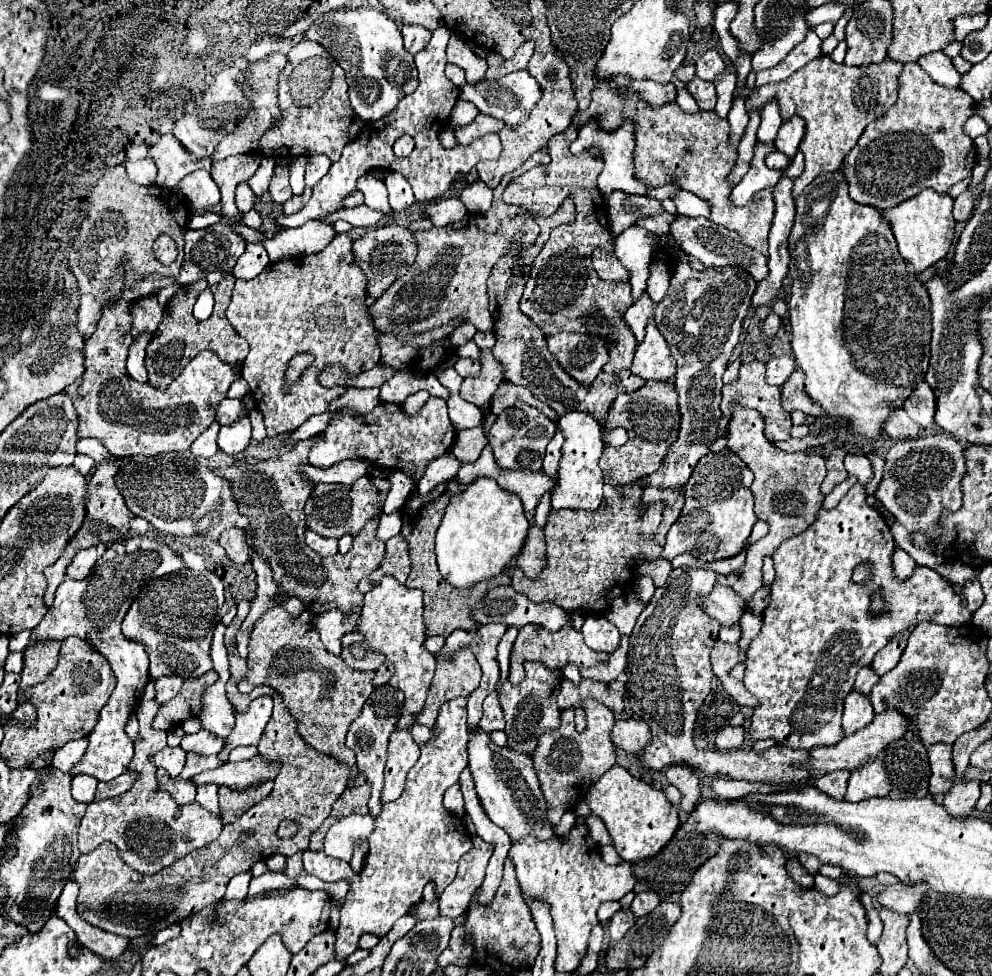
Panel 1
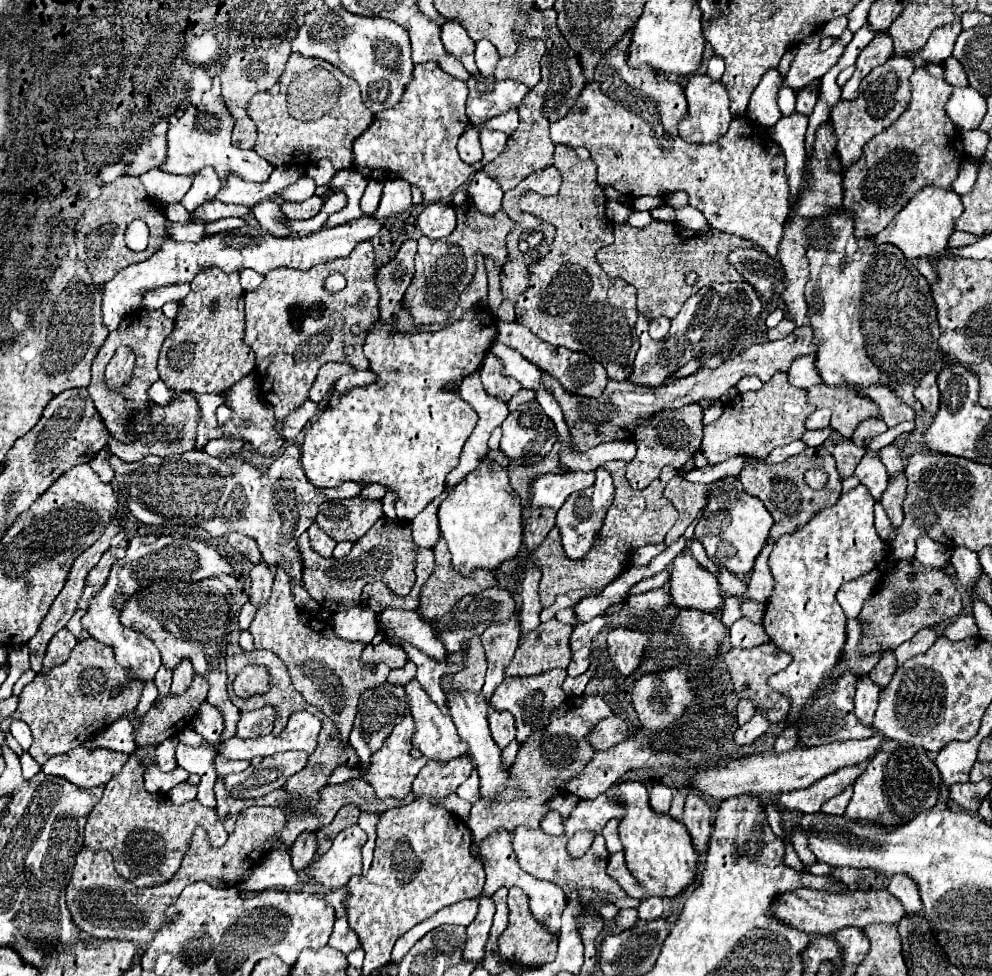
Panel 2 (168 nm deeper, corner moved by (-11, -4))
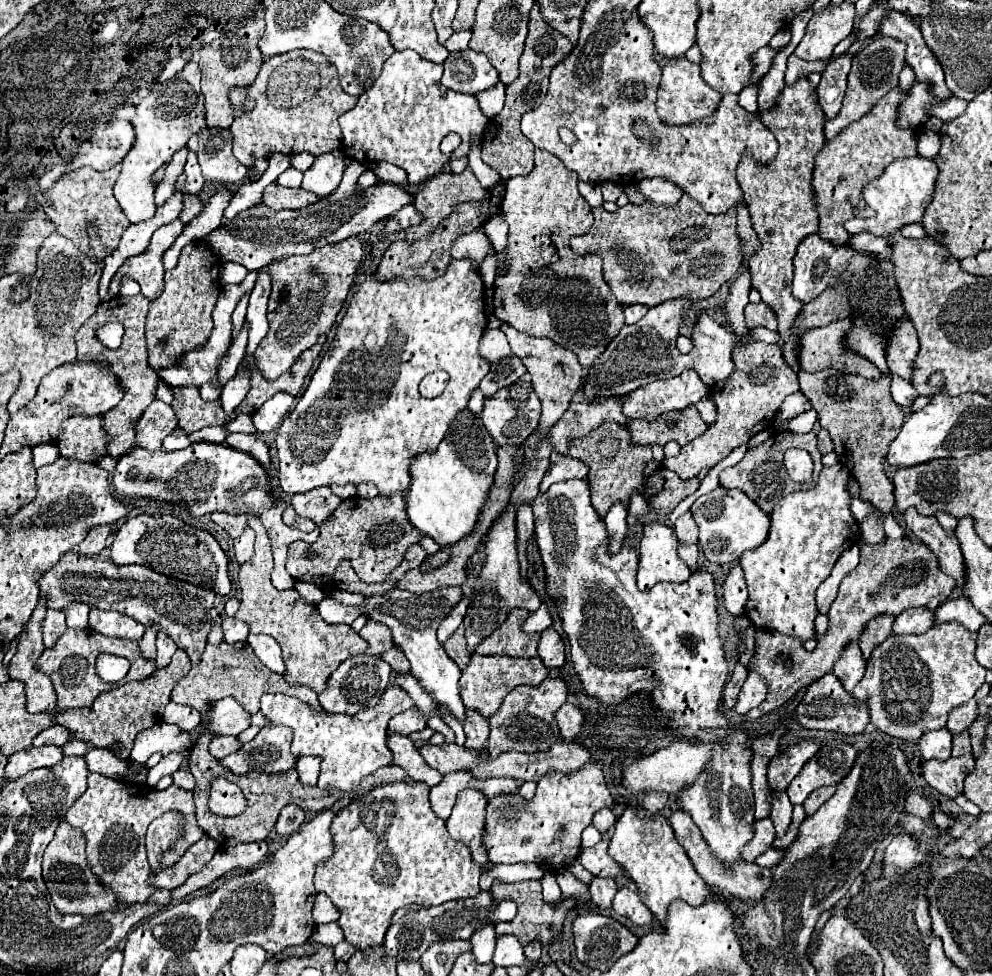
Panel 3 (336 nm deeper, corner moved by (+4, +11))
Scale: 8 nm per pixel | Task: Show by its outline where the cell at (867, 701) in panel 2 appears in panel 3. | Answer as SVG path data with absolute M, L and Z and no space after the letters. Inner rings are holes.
M851 641L845 645L845 649L841 651L839 659L833 665L833 673L849 691L857 685L857 681L861 681L861 677L865 675L865 659L857 649L857 643Z

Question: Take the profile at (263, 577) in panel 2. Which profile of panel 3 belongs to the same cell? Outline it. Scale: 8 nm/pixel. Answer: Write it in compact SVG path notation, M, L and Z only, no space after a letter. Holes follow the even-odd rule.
M247 527L243 535L235 539L235 557L239 563L249 561L249 557L253 555L253 541L255 541L255 533L251 527Z

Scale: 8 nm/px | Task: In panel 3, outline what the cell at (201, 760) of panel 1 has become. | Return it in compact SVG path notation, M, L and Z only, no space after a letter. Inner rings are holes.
M219 735L219 737L215 737L215 739L211 741L209 751L211 751L213 757L223 759L223 757L235 753L239 747L241 747L241 743L237 741L237 737L225 737L225 735Z

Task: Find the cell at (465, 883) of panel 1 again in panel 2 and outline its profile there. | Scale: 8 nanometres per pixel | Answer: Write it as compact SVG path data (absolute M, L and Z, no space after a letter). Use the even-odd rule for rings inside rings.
M580 696L568 698L564 706L552 712L552 720L542 734L534 734L530 740L520 746L520 752L512 764L512 790L506 790L504 796L488 808L482 800L472 806L470 820L466 822L472 830L474 840L480 844L484 836L488 838L496 830L514 832L518 826L526 828L540 828L542 818L550 812L550 800L564 792L566 784L584 772L588 760L596 754L594 746L590 744L590 734L600 720L612 716L612 708L602 696ZM520 788L520 790L514 790Z

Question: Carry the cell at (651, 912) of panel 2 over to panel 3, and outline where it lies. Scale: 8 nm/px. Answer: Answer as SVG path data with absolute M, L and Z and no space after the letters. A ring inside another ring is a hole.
M623 887L617 891L615 899L613 899L613 911L619 915L625 915L633 921L633 925L651 925L653 923L653 915L649 913L649 909L645 909L645 905L639 899L639 893Z

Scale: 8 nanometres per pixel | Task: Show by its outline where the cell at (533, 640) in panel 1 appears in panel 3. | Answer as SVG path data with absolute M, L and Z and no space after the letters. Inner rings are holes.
M513 609L513 613L509 613L507 621L495 633L491 633L485 641L481 641L475 647L475 651L479 655L507 653L509 657L535 657L539 633L535 633L535 635L521 633L521 621L525 621L527 615L529 615L529 611L525 611L525 609Z

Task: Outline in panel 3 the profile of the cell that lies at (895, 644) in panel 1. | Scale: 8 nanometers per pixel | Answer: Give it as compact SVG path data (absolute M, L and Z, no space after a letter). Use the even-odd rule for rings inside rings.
M915 607L915 609L905 609L903 613L897 615L893 623L893 633L903 635L903 633L925 633L935 625L935 611L925 609L925 607Z

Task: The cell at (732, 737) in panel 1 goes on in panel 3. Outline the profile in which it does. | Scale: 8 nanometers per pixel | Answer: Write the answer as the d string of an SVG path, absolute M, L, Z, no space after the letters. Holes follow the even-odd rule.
M749 671L749 677L747 677L747 681L741 687L735 711L739 715L745 715L749 709L759 707L765 701L765 697L767 697L767 683L765 683L765 679L757 671Z

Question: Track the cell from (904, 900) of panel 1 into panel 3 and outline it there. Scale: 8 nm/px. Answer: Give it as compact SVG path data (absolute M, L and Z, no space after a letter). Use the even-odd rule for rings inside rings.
M675 811L671 817L669 817L669 823L675 831L675 837L677 841L683 845L683 849L687 851L689 859L693 861L695 865L695 871L713 887L713 891L721 891L721 893L729 893L733 897L741 897L741 899L747 899L747 901L757 901L761 899L767 891L769 891L769 881L771 881L771 873L769 869L765 867L759 867L755 863L743 863L743 861L735 861L731 865L723 865L717 857L713 857L711 849L707 847L705 839L701 837L697 825L691 821L691 817L687 813L681 813L681 811Z

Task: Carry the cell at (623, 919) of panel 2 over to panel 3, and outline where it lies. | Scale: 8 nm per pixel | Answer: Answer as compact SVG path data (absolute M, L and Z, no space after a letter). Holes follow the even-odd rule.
M593 877L593 881L589 883L589 893L595 905L611 907L611 901L617 893L617 885L611 877Z

